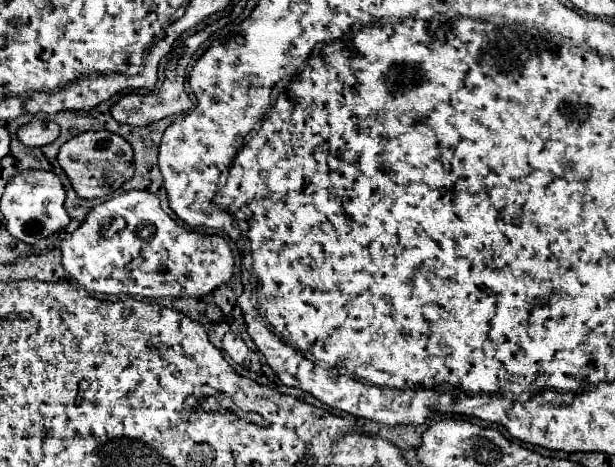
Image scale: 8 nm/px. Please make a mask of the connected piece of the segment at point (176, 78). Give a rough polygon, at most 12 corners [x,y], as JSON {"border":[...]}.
{"border":[[188,62],[166,70],[158,92],[126,94],[110,110],[114,120],[148,126],[188,112]]}

